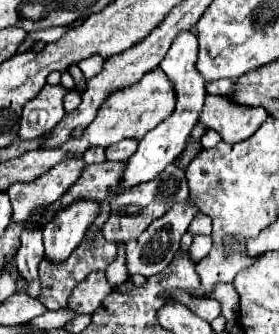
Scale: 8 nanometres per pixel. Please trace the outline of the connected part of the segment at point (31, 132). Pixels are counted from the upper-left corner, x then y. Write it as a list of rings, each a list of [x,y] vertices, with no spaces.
[[[45,86],[37,98],[29,100],[23,108],[21,118],[21,140],[43,136],[47,130],[57,126],[57,122],[65,116],[63,96],[69,90],[63,86]]]

